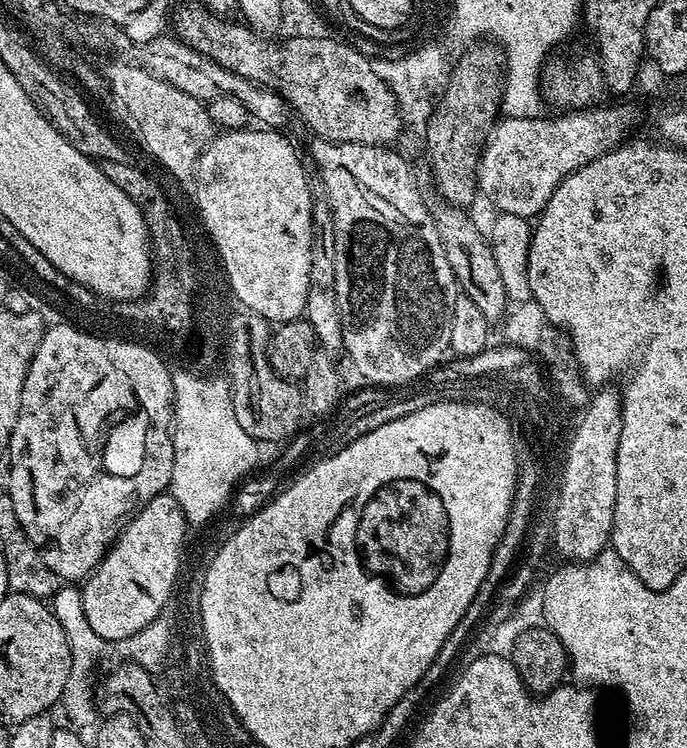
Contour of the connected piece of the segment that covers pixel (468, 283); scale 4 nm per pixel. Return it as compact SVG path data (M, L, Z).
M439 198L429 199L427 206L438 230L438 238L442 238L442 250L446 250L446 258L450 258L450 270L454 270L459 291L468 296L470 302L477 304L478 310L482 310L490 322L502 321L510 301L485 233L480 233L479 226L468 217L469 213L463 208L456 208Z

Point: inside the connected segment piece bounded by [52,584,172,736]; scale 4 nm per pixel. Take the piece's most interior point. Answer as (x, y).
(148, 648)

